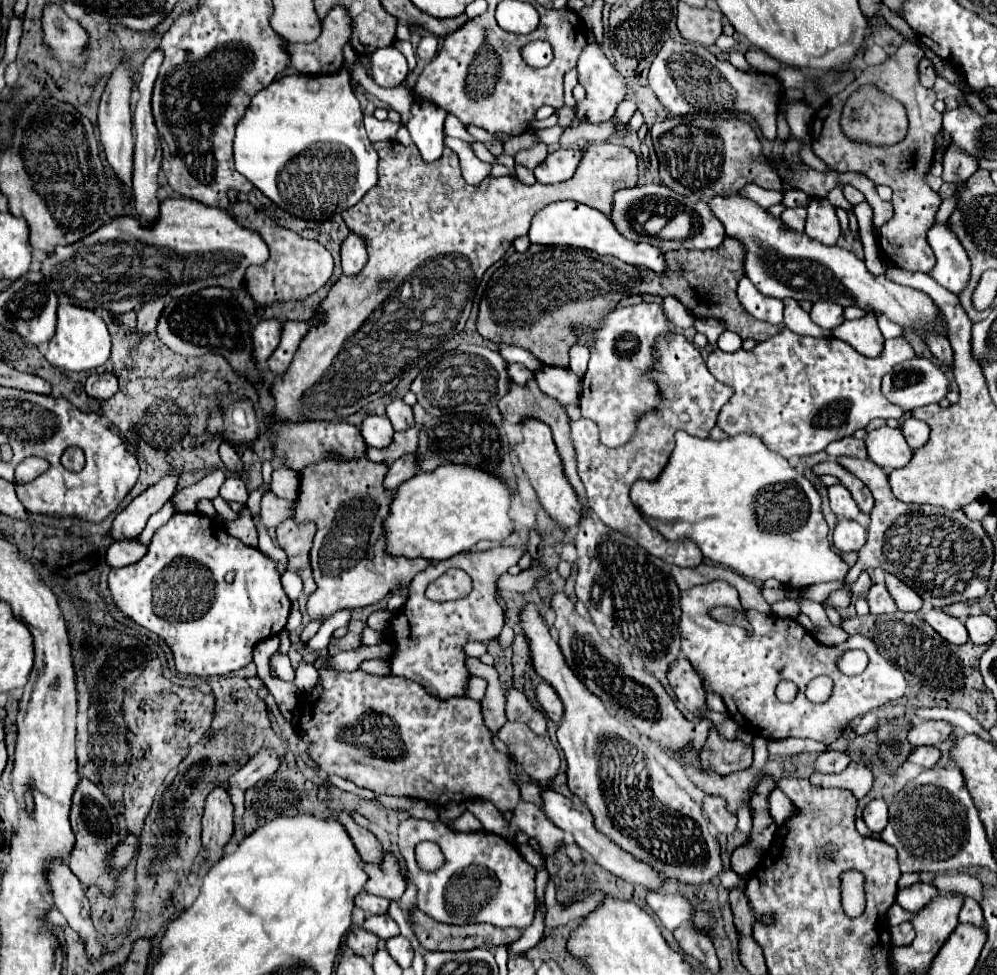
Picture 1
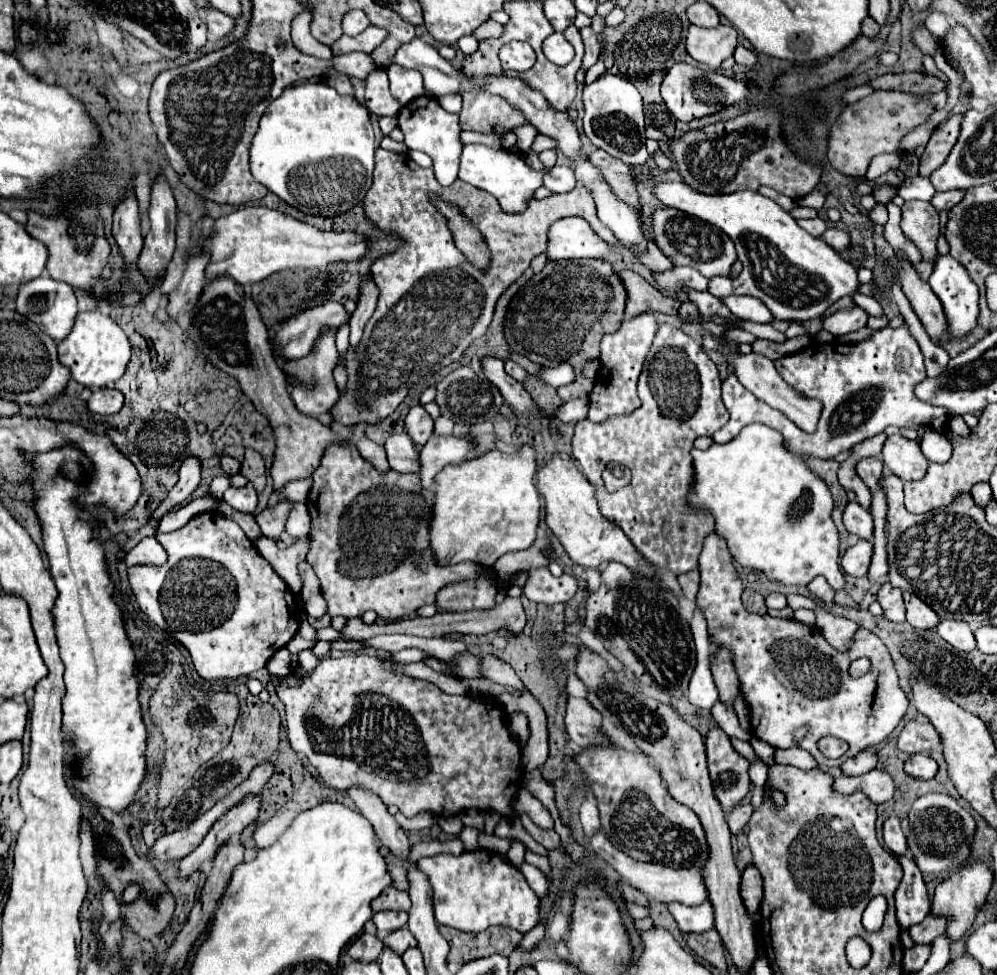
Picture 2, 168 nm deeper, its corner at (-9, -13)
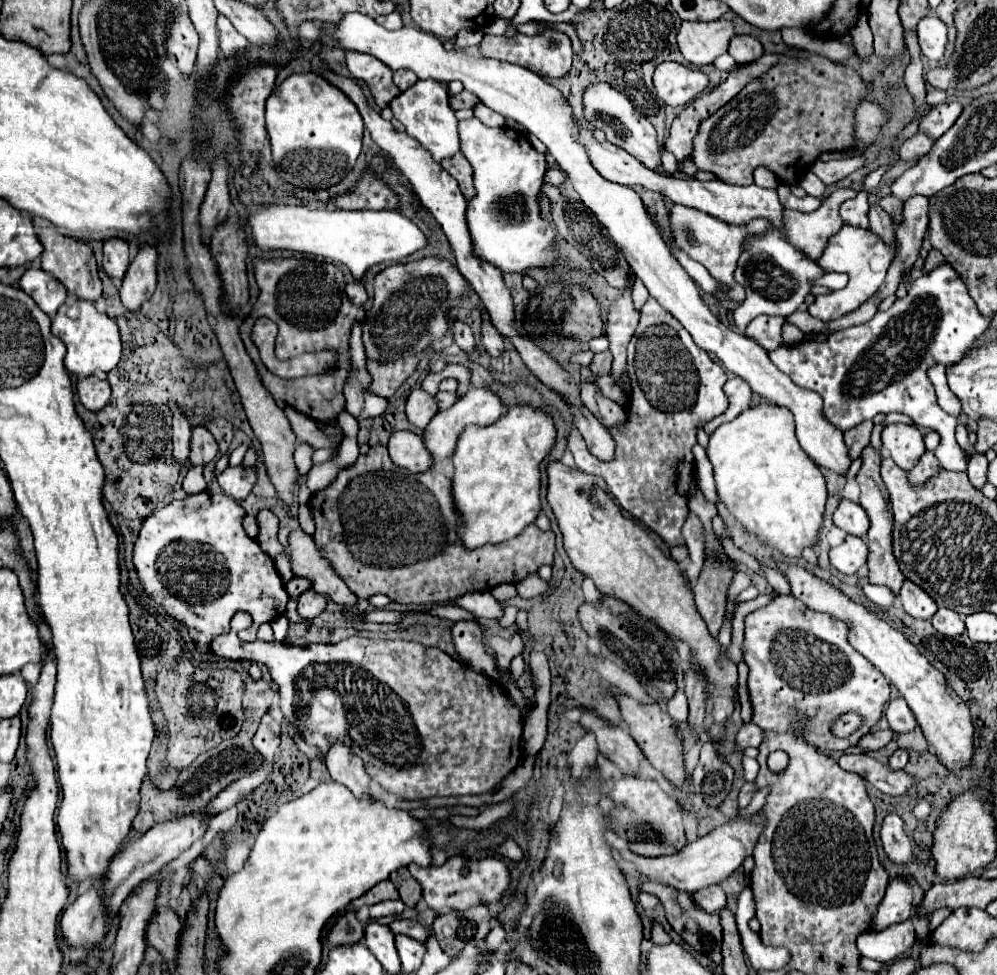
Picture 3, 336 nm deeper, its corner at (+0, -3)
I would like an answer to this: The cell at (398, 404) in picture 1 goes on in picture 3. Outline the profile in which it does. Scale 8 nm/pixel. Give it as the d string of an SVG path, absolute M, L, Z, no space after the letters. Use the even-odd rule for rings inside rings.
M414 388L410 392L408 402L406 402L406 414L414 426L426 428L426 424L430 424L436 412L438 412L438 402L434 396L426 394L422 388Z

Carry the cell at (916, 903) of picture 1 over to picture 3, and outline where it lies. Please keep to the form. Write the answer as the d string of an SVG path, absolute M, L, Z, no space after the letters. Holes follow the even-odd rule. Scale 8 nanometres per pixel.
M892 880L888 884L886 896L874 914L874 924L870 930L884 930L892 924L904 922L910 918L912 912L912 888L906 880Z

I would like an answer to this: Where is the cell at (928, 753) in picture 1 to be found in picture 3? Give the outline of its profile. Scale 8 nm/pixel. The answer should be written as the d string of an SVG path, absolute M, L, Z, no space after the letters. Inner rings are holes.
M898 748L890 758L888 758L888 768L890 770L902 770L908 762L908 752L904 748Z

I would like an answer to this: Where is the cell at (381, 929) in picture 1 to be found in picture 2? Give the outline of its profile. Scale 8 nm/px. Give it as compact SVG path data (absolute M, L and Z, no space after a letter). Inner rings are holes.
M403 928L403 930L393 930L391 934L387 934L387 936L383 938L383 944L385 944L387 948L395 950L395 952L401 956L407 948L417 946L417 940L413 938L413 934L411 934L407 928Z

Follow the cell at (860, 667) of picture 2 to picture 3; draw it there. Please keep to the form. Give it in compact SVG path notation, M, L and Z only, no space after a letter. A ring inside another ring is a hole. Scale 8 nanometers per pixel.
M780 562L778 568L788 578L790 588L800 602L804 602L810 610L828 612L834 618L848 624L850 646L856 648L864 658L868 658L888 678L888 682L898 688L900 696L906 700L906 704L914 712L916 722L920 724L930 748L942 760L942 764L948 766L950 770L966 768L974 754L974 744L972 744L974 728L972 728L972 720L970 720L970 710L964 704L964 700L954 694L954 690L942 676L942 672L938 672L918 652L918 648L908 638L904 638L902 632L894 630L890 624L880 620L876 614L868 612L862 604L852 602L844 592L834 588L826 580L814 576L812 572L804 570L796 564Z

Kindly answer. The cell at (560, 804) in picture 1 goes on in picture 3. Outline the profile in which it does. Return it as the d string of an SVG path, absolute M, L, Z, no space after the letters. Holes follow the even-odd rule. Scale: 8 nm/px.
M756 812L748 818L736 816L728 824L722 824L714 828L710 834L688 842L678 854L672 856L660 856L660 858L644 858L634 852L622 852L622 858L628 862L634 862L636 868L646 874L650 880L660 880L664 884L674 886L676 890L684 892L698 892L700 888L706 888L710 884L720 884L726 880L734 870L742 866L742 862L752 856L754 844L758 842L758 836L762 834L762 828L766 826L766 816L762 812Z

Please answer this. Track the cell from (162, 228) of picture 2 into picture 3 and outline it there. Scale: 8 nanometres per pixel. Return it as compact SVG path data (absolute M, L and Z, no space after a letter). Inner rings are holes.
M142 246L124 276L120 300L128 312L138 312L142 304L152 298L154 290L156 290L156 248Z

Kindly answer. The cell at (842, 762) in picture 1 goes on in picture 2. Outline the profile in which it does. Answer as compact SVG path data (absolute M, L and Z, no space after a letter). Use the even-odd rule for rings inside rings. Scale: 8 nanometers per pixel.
M863 750L857 756L853 756L851 760L843 762L841 764L841 772L843 772L843 776L859 776L863 772L873 770L875 764L877 764L877 754Z

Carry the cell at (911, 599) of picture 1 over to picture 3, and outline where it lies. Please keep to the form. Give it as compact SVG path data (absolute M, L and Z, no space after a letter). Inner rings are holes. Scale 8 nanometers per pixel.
M906 580L902 590L900 590L900 598L902 598L902 606L904 610L914 616L914 618L922 618L922 620L930 620L934 616L934 612L938 610L936 602L922 590L918 588L914 582Z

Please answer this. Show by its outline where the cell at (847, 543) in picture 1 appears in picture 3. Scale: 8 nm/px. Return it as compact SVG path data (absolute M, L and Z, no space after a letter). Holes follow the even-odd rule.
M846 536L846 540L830 550L830 564L842 574L856 574L866 564L868 548L866 542L858 536Z

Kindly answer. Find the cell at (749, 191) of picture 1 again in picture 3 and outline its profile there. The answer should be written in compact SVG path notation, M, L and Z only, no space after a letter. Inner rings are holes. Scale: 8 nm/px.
M758 168L758 170L754 170L754 184L758 184L758 186L770 186L770 188L774 188L774 186L778 186L778 178L768 170L768 168Z

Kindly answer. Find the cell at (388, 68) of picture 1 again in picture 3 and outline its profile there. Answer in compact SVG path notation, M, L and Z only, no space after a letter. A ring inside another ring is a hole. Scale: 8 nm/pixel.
M394 72L394 84L404 92L406 88L410 88L412 84L416 84L418 78L414 76L414 72Z

